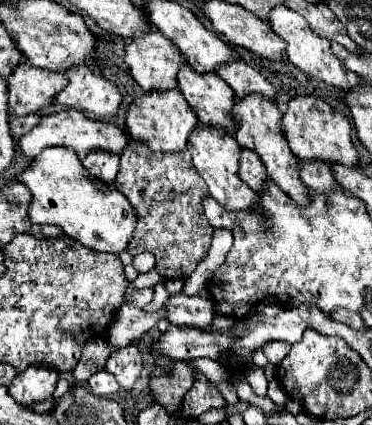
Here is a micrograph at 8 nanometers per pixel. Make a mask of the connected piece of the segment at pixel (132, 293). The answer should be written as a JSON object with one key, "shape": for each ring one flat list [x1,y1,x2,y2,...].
{"shape":[[127,289,127,299,133,299,133,303,143,309,151,299,153,299,155,291,153,289]]}

